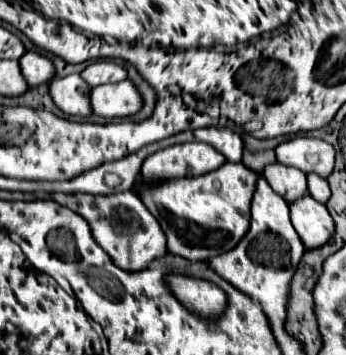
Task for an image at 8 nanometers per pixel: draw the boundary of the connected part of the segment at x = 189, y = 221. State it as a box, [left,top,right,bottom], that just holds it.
[132,162,258,260]

